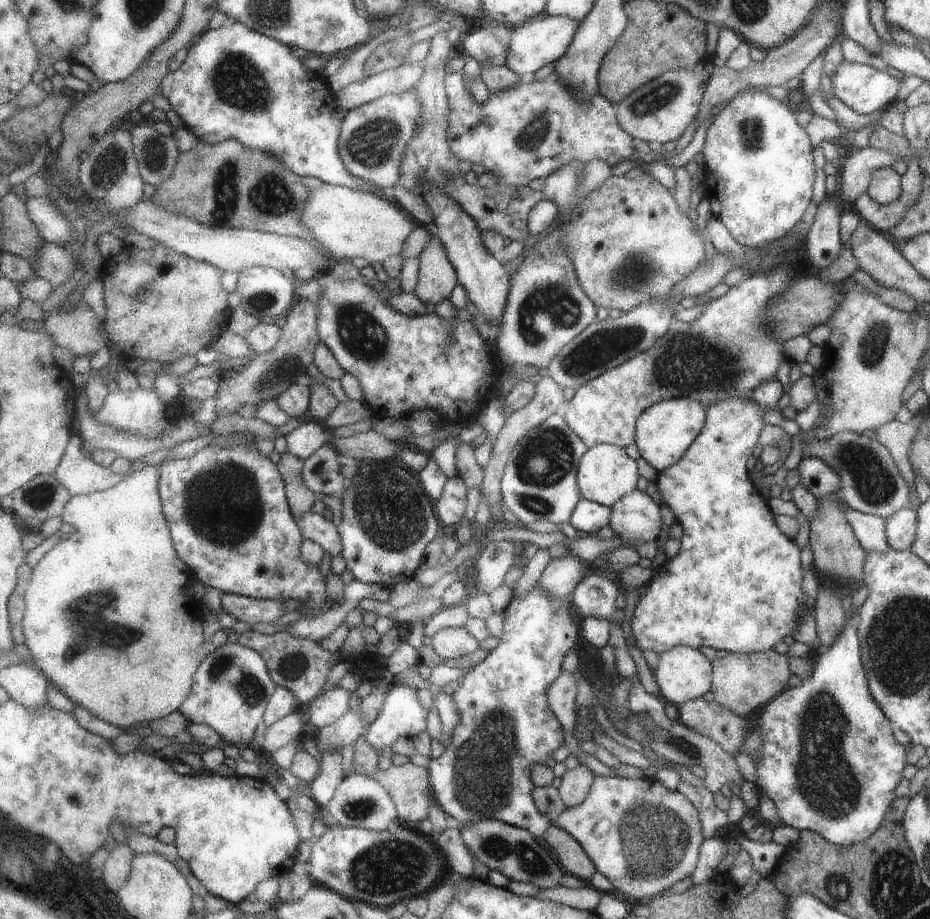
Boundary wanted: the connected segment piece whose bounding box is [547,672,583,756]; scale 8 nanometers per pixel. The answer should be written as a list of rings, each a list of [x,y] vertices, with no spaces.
[[[569,672],[561,673],[561,676],[547,688],[547,698],[549,698],[547,702],[563,726],[564,743],[570,745],[570,753],[575,756],[583,752],[576,739],[572,737],[573,726],[580,714],[577,707],[577,688],[579,682],[573,679],[573,675]]]

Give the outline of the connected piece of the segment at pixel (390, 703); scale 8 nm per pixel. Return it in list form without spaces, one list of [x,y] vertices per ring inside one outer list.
[[[407,685],[391,688],[377,718],[375,718],[365,733],[367,742],[379,751],[380,770],[385,770],[391,766],[391,757],[394,753],[392,746],[395,744],[395,742],[397,742],[397,740],[399,740],[399,738],[414,738],[415,735],[420,735],[423,731],[425,731],[425,728],[427,728],[427,716],[429,716],[429,711],[433,710],[435,710],[435,708],[426,709],[421,704],[417,689],[413,689]]]

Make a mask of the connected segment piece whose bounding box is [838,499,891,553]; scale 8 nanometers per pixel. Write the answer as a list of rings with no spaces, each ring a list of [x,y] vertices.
[[[841,499],[838,500],[838,504],[842,507],[847,522],[865,553],[867,551],[882,553],[891,549],[886,543],[884,518],[850,509]]]

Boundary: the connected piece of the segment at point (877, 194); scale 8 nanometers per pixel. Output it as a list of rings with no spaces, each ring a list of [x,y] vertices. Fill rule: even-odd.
[[[881,167],[870,174],[865,193],[877,204],[887,204],[903,192],[903,181],[891,167]]]

